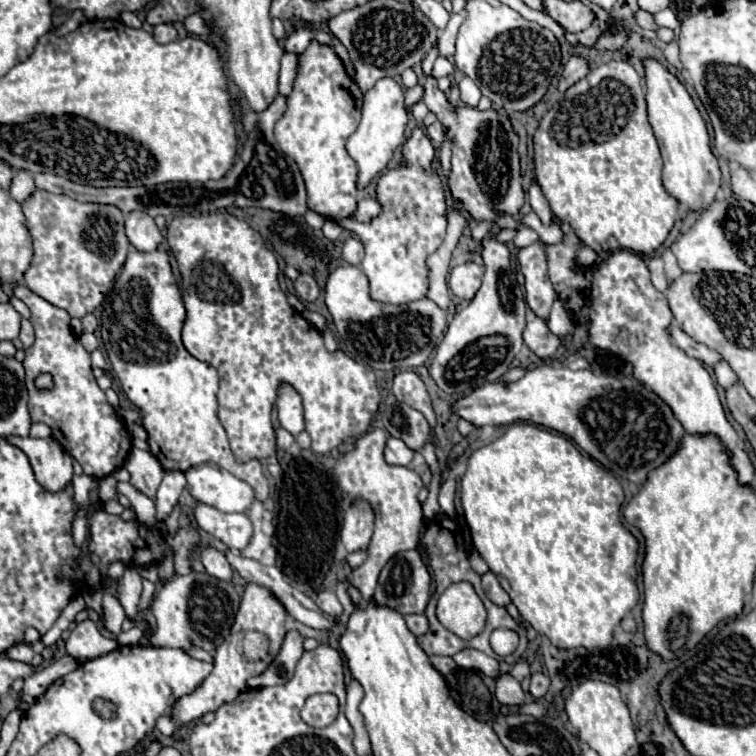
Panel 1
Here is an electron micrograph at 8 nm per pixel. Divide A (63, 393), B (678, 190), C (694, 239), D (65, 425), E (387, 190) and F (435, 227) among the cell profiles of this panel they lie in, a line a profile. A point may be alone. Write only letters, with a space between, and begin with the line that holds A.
A D
B
C
E F

